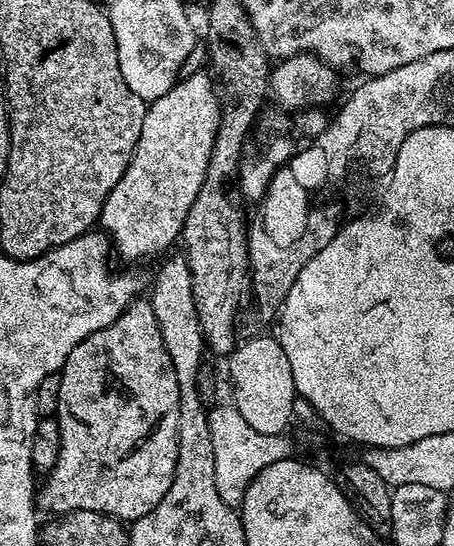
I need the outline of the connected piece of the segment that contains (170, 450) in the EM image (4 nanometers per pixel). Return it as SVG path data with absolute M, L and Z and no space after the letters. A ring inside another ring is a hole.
M134 299L131 304L111 323L111 327L103 327L103 331L95 331L83 343L71 351L66 359L65 366L61 368L61 382L59 383L59 403L55 420L57 430L61 435L61 446L57 452L57 463L48 470L45 486L40 486L35 501L42 510L50 509L53 515L64 515L73 513L77 509L83 511L95 511L105 513L109 517L115 517L122 523L138 521L143 515L147 515L167 495L167 491L173 482L173 476L177 470L177 436L179 435L179 383L175 379L175 367L171 363L171 355L167 355L167 347L163 343L163 335L159 331L159 323L155 319L152 300Z

